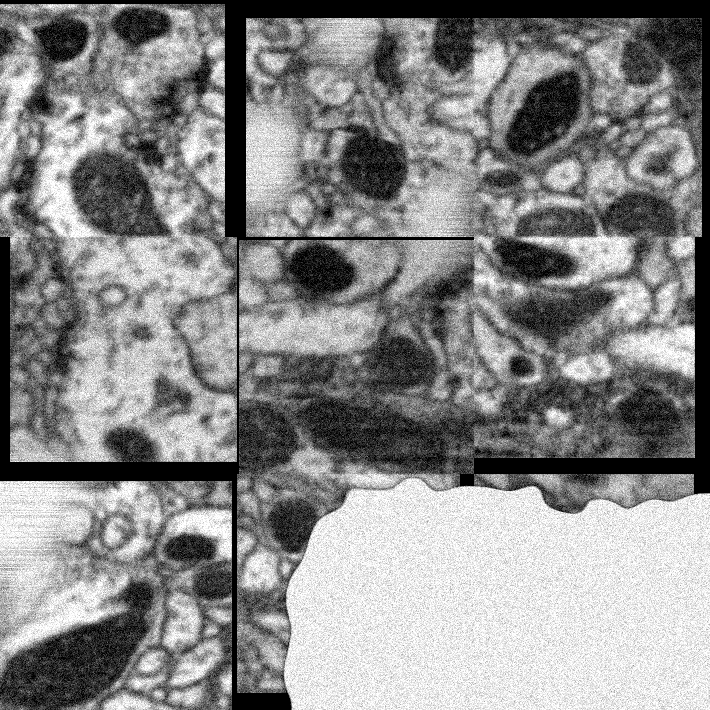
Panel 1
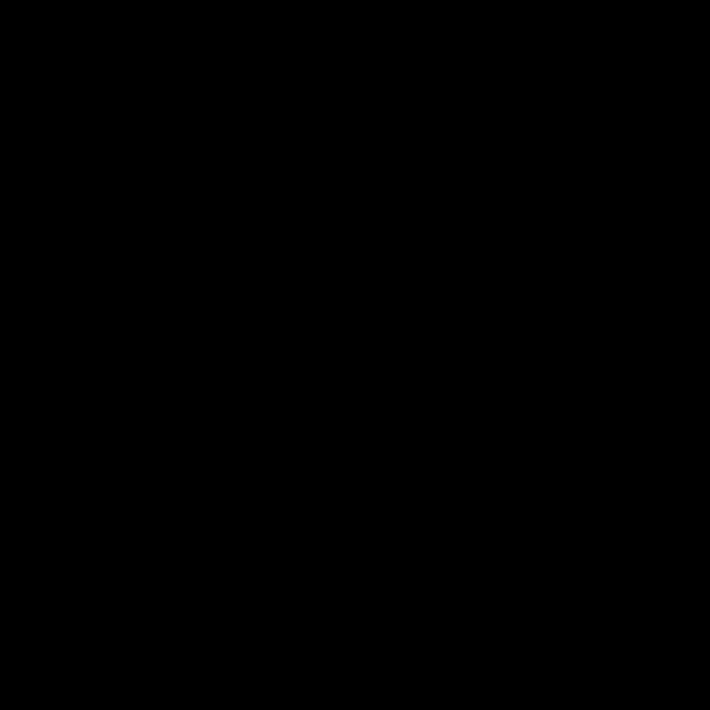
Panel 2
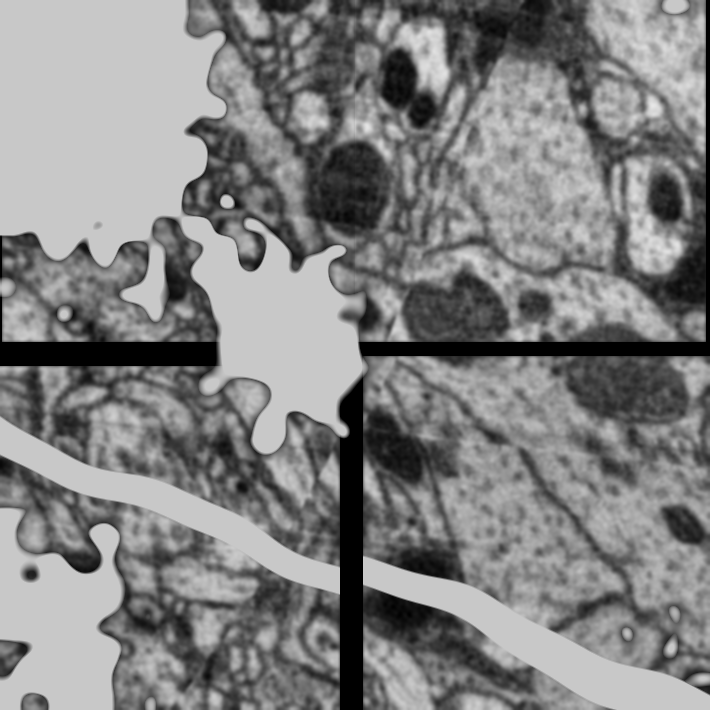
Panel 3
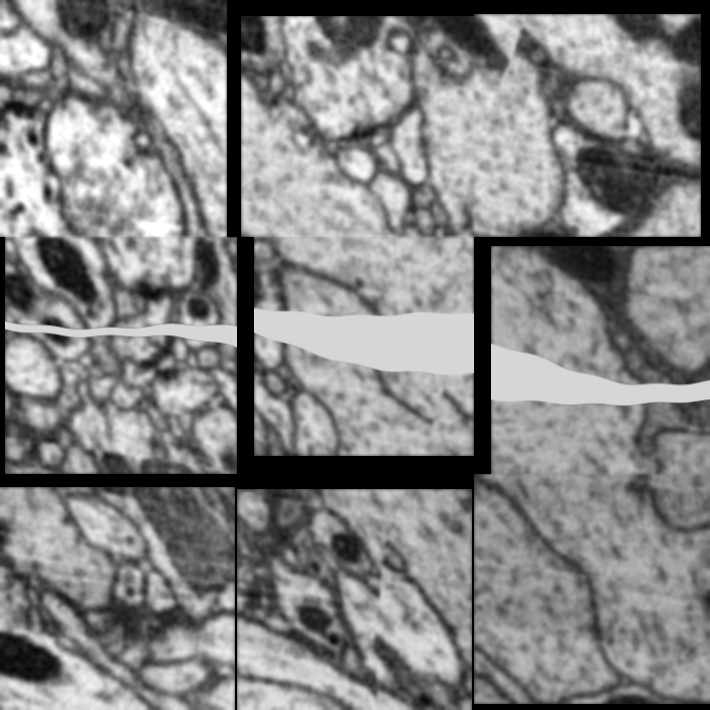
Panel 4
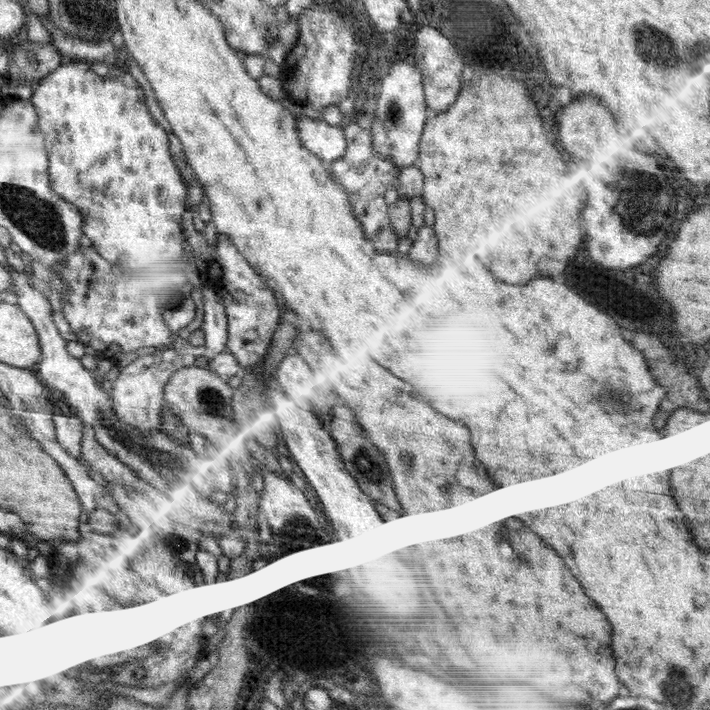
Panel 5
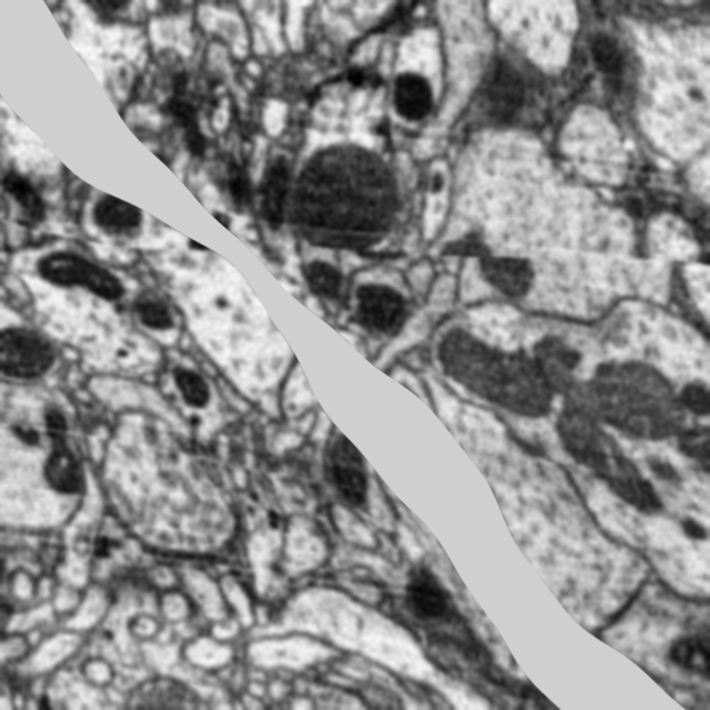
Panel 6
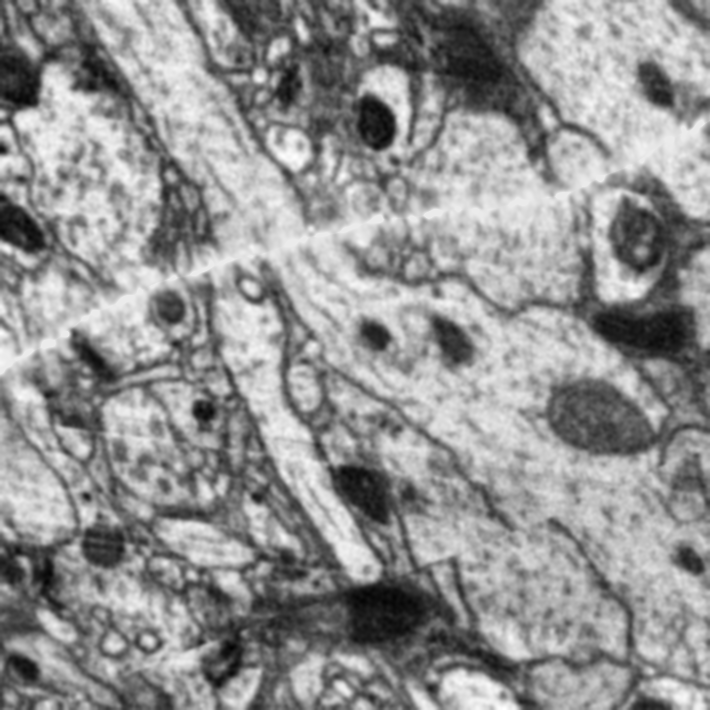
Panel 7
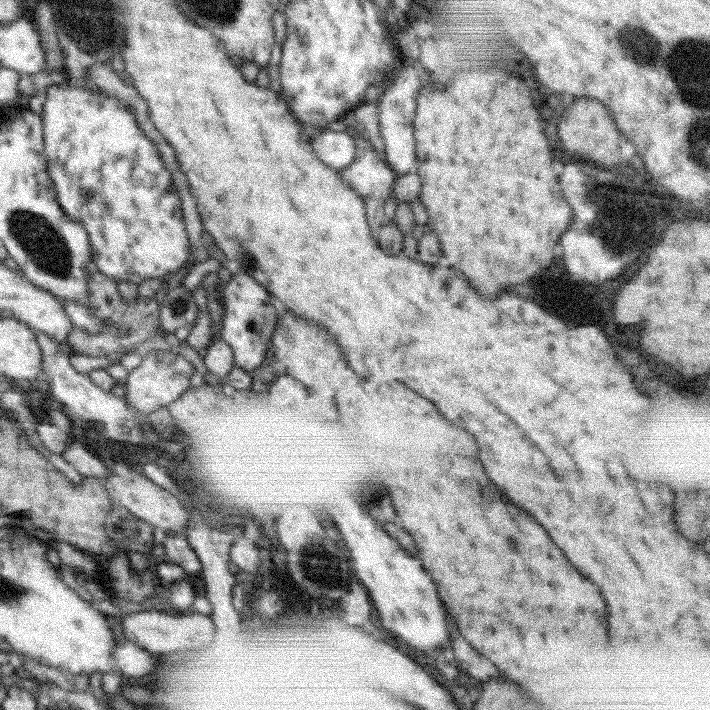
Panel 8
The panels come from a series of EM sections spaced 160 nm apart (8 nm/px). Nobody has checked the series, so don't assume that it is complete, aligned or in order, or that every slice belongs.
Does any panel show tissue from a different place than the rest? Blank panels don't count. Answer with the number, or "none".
1

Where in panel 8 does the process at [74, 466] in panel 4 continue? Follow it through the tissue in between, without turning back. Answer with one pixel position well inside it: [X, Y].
[88, 465]

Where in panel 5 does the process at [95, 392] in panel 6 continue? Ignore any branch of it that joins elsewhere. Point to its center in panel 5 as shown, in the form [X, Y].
[197, 394]

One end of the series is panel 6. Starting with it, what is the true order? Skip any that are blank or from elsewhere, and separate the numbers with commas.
6, 3, 7, 5, 8, 4

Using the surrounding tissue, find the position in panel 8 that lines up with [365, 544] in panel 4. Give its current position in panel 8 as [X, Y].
[383, 495]

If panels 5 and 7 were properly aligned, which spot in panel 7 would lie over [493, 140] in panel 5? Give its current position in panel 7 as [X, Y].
[476, 153]

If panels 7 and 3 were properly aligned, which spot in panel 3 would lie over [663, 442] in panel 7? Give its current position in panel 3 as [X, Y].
[695, 406]

